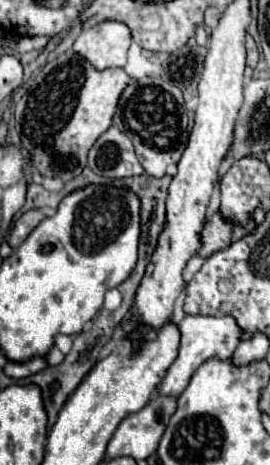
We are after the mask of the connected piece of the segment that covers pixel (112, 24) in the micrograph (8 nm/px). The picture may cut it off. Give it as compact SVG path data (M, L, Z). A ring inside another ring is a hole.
M105 20L93 28L83 28L73 48L95 68L113 68L127 64L131 32L123 22Z

